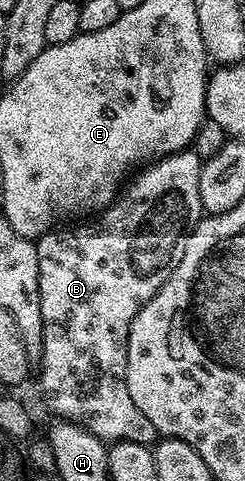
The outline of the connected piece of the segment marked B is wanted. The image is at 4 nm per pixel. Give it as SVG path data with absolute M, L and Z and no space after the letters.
M192 150L154 160L142 167L124 185L117 199L96 218L58 227L36 241L39 306L43 314L39 365L41 392L45 395L46 406L54 412L54 417L81 424L100 440L130 440L152 445L158 439L159 433L155 426L151 426L148 418L143 418L139 406L131 402L131 390L127 390L125 367L129 327L135 314L139 314L139 310L163 286L163 282L167 282L175 266L179 266L179 258L183 258L183 250L187 246L187 233L202 218L203 209L199 198L202 163Z

